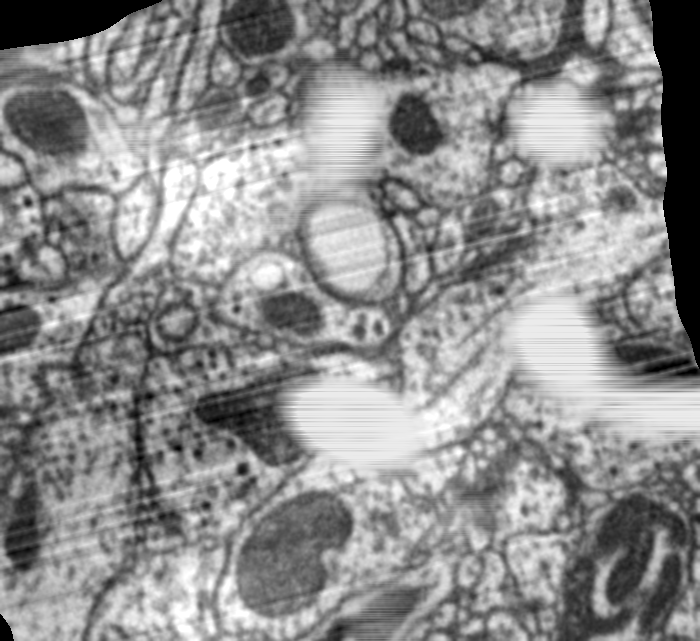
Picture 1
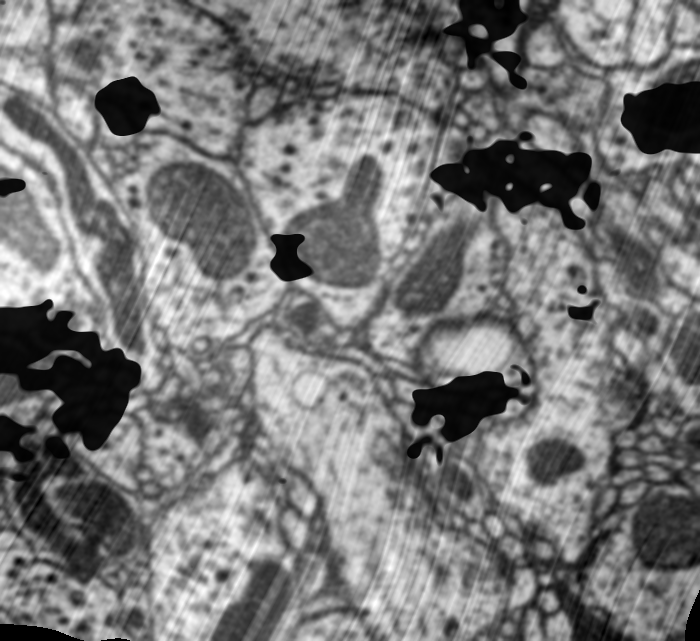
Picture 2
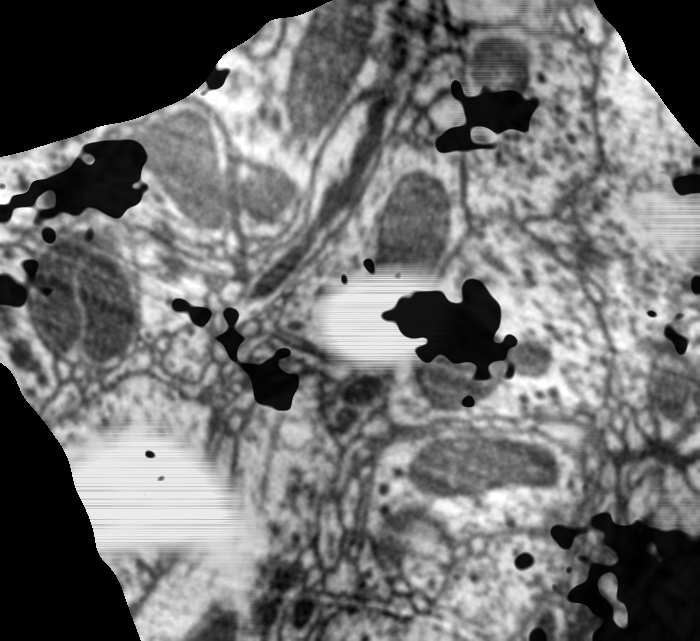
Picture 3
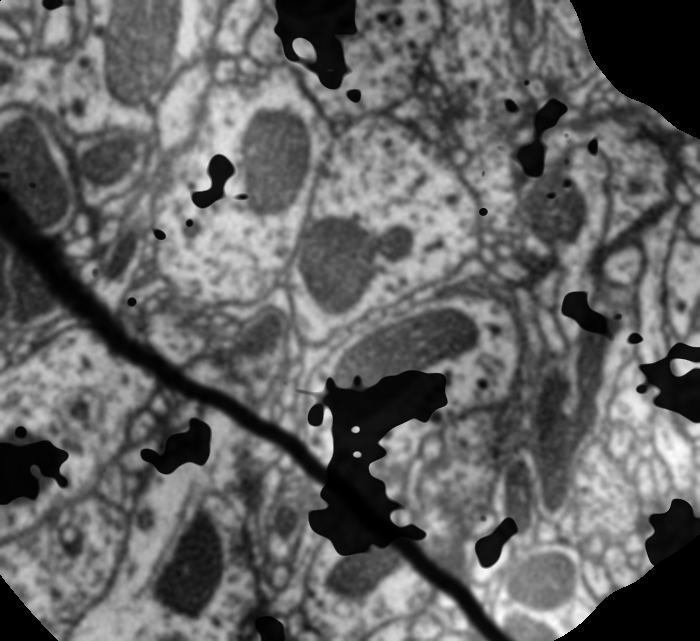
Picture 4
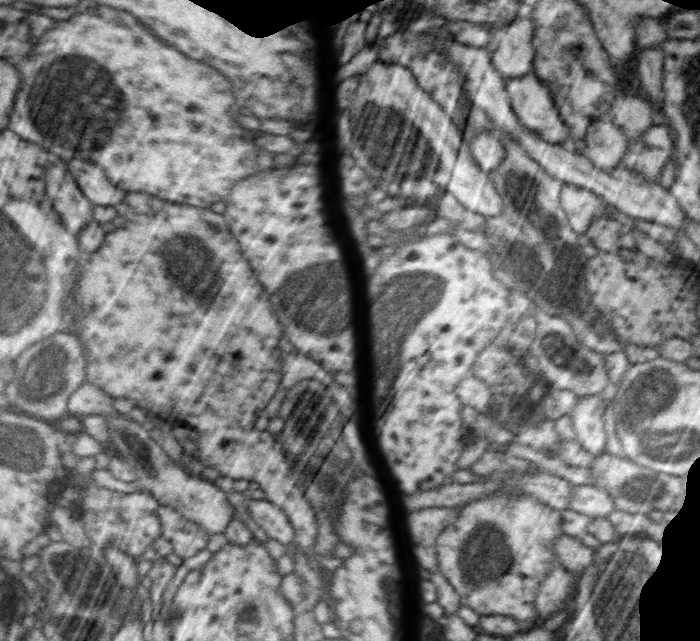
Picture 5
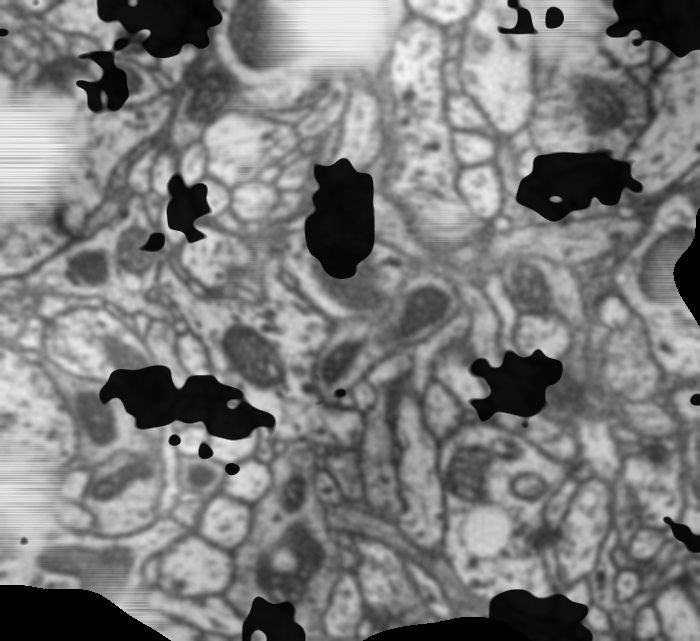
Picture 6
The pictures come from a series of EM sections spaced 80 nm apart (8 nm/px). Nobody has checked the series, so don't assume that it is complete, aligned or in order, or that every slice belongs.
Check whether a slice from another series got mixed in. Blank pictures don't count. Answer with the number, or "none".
6

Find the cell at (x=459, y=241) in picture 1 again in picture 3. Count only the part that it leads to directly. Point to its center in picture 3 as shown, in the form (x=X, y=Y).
(x=328, y=543)

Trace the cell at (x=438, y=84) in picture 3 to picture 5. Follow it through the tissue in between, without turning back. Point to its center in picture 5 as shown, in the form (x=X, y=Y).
(x=75, y=212)

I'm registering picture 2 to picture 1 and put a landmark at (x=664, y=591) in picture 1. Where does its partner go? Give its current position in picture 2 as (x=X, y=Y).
(x=38, y=533)

